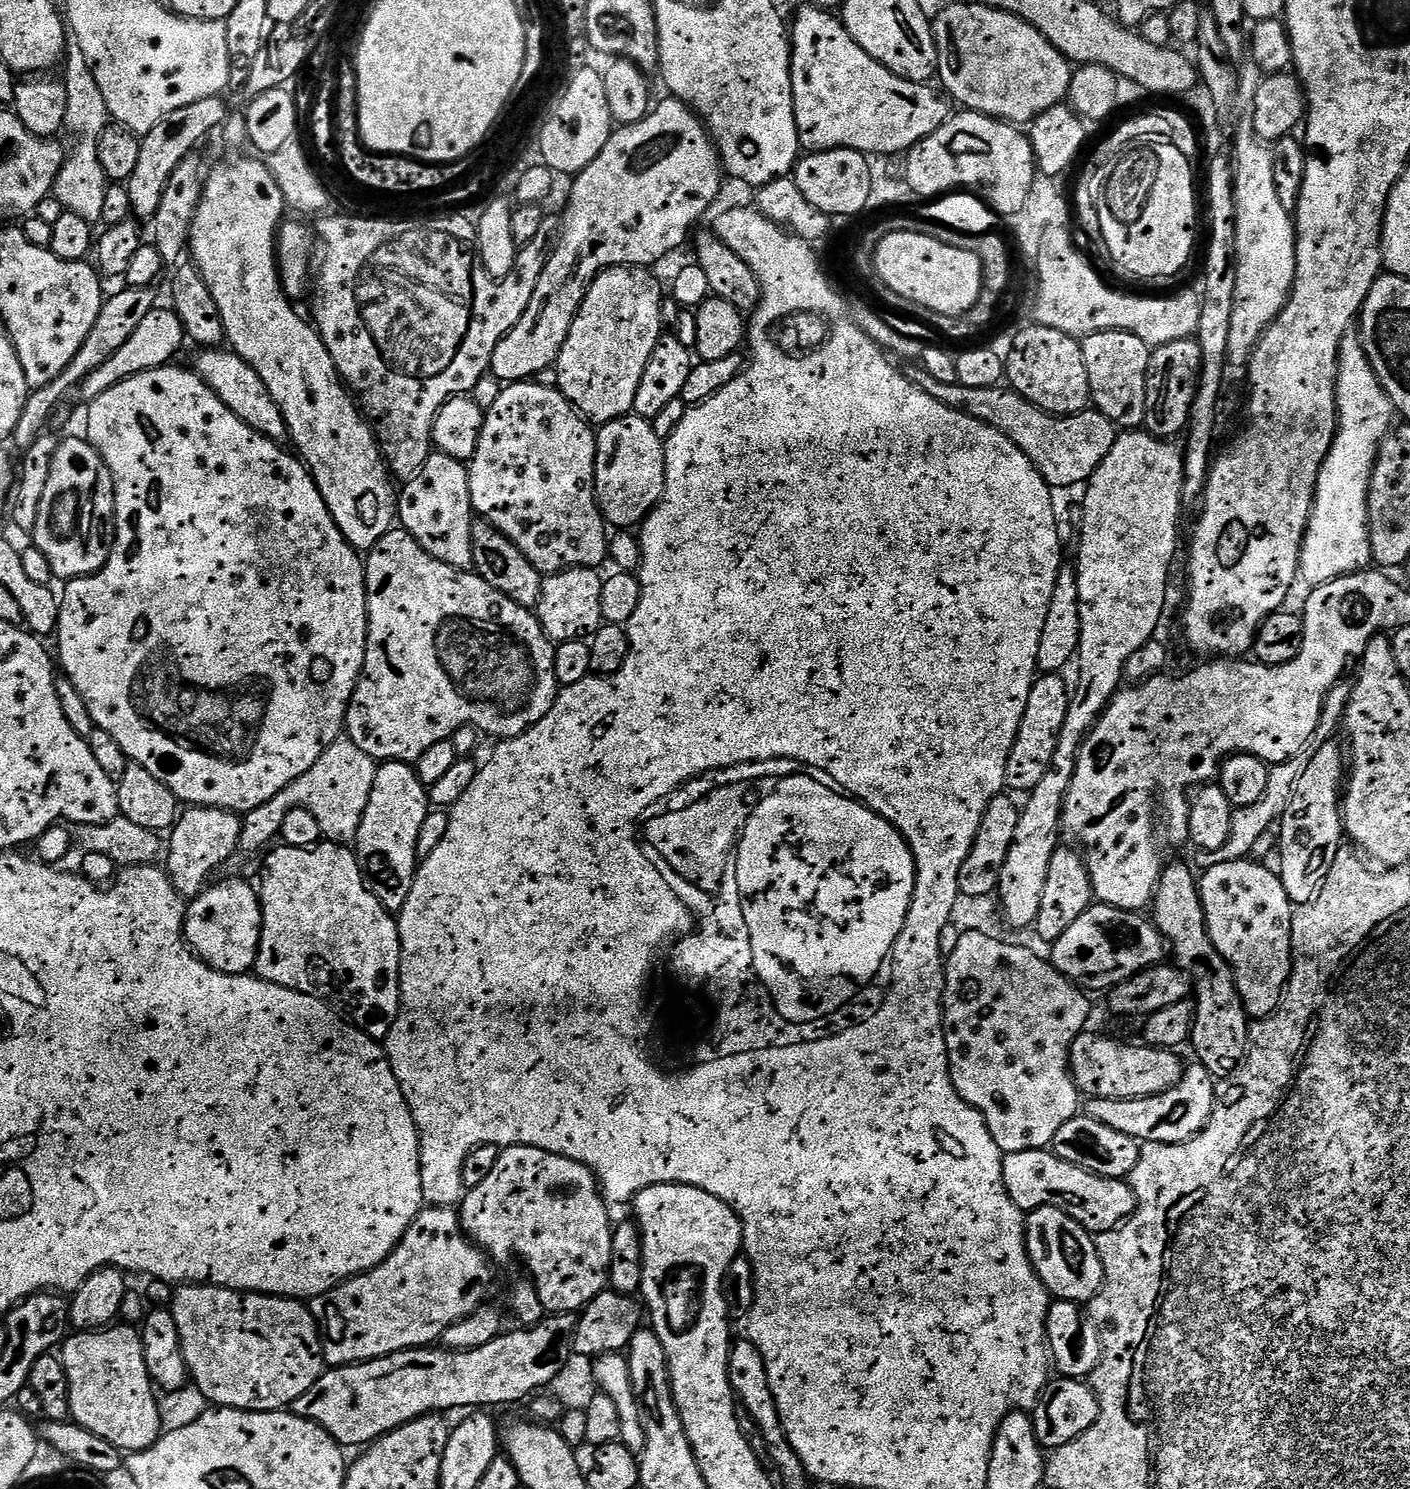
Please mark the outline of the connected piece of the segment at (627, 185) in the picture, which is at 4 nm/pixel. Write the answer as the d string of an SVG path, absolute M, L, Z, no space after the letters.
M667 98L655 105L649 111L646 118L642 118L637 124L626 124L617 127L613 131L612 137L602 146L602 154L590 162L581 172L575 173L572 184L572 193L568 196L568 209L562 212L562 231L560 241L556 243L554 254L550 262L546 262L546 270L542 270L542 278L538 278L538 286L534 286L534 298L530 298L530 306L526 306L526 314L522 314L519 322L506 333L502 342L492 355L491 375L495 376L501 382L528 382L536 378L542 370L553 367L566 342L566 334L570 334L570 326L574 326L574 318L586 298L588 288L593 280L604 271L605 268L614 268L617 266L652 266L655 260L660 260L663 256L671 254L675 248L680 248L684 244L684 239L693 235L696 223L708 212L708 207L720 196L720 176L722 177L722 165L720 163L720 154L716 150L716 145L712 143L712 138L704 127L703 120L692 111L688 105L675 98Z

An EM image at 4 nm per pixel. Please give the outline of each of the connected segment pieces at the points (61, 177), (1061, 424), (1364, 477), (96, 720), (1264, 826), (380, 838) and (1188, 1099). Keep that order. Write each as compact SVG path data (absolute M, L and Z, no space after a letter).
M67 31L62 79L66 86L65 127L69 133L76 132L76 145L65 155L64 165L58 170L58 178L51 195L56 196L58 202L62 202L64 209L78 214L78 218L86 218L88 224L96 226L102 221L102 206L106 202L106 190L110 186L108 176L103 172L102 164L98 160L99 138L109 126L110 117L102 90L98 89L98 82L86 62L81 44L72 31Z
M917 367L915 371L916 373L911 373L910 379L922 390L926 390L926 394L930 394L930 398L988 425L989 428L1006 434L1006 438L1010 438L1010 442L1014 442L1014 446L1018 446L1018 450L1022 450L1022 454L1026 454L1026 458L1030 458L1030 462L1038 470L1038 474L1042 474L1048 487L1053 490L1072 488L1075 484L1087 485L1094 470L1098 470L1098 466L1102 466L1102 458L1106 458L1106 454L1110 454L1110 446L1114 446L1118 435L1118 429L1110 422L1110 418L1106 418L1101 412L1095 410L1085 410L1073 416L1052 416L1041 408L1035 408L1029 400L1022 398L1008 386L991 388L990 386L947 384L938 382L932 375L926 374L926 370L922 367Z
M1349 334L1345 336L1340 343L1340 365L1338 366L1338 374L1336 375L1336 418L1338 421L1338 431L1332 449L1326 454L1326 458L1322 462L1322 470L1318 474L1318 482L1316 483L1316 497L1312 503L1312 513L1308 519L1308 529L1304 535L1304 545L1300 547L1300 570L1299 579L1308 583L1308 586L1317 584L1325 584L1331 580L1337 580L1343 576L1348 576L1351 572L1363 572L1373 563L1372 543L1370 542L1370 534L1368 533L1368 491L1370 490L1370 482L1374 474L1374 466L1376 465L1376 455L1380 453L1380 444L1393 431L1392 416L1394 417L1394 409L1392 400L1384 392L1384 387L1378 382L1378 378L1374 374L1374 370L1370 366L1370 362L1366 358L1366 350L1360 344L1359 335Z
M165 366L146 370L142 374L134 374L134 378L126 378L126 382L118 382L118 386L106 390L106 394L102 394L97 400L91 401L87 405L88 433L86 433L86 439L94 446L94 450L98 450L98 454L106 462L116 491L116 541L110 550L110 558L106 562L106 566L102 566L102 570L98 570L92 576L80 576L77 580L69 580L63 585L64 596L62 592L59 597L60 617L54 633L54 641L56 640L57 646L60 647L59 667L62 672L62 667L64 667L63 675L78 690L78 694L82 694L82 698L90 710L93 725L106 730L106 734L110 734L110 738L114 738L114 742L118 742L118 746L122 746L122 750L128 755L131 763L140 764L146 770L150 770L150 774L154 774L154 778L158 778L158 782L162 782L168 787L176 795L177 801L183 802L185 805L202 808L229 808L237 814L247 814L256 808L261 808L266 802L270 802L270 798L274 798L279 792L286 790L286 786L293 784L299 776L306 774L306 770L310 770L310 766L314 766L314 762L318 762L318 758L322 758L325 750L333 742L341 739L342 733L345 731L348 703L352 700L356 684L360 680L360 672L364 669L366 642L368 641L368 595L364 585L364 564L361 557L360 560L356 557L359 556L357 549L353 548L348 543L348 539L338 530L318 486L312 480L312 473L305 468L303 460L297 458L291 451L289 451L290 453L283 452L277 441L266 438L255 432L250 426L246 426L246 422L237 418L214 395L210 385L197 376L195 371L188 369L187 372L184 368L176 367Z
M1346 682L1336 684L1332 688L1330 694L1327 695L1326 702L1323 703L1322 715L1318 722L1318 728L1315 731L1314 738L1310 738L1306 742L1306 746L1302 746L1302 750L1290 758L1286 763L1275 764L1269 767L1267 776L1267 788L1263 797L1255 803L1254 806L1246 806L1233 809L1231 818L1231 832L1230 838L1227 840L1225 846L1221 850L1201 852L1196 856L1195 867L1199 871L1209 869L1210 866L1221 865L1222 862L1236 861L1247 859L1254 848L1254 843L1261 834L1268 832L1284 815L1286 806L1289 804L1289 798L1293 794L1293 786L1296 785L1297 779L1302 776L1304 770L1310 766L1310 761L1318 754L1318 751L1328 742L1333 739L1336 728L1341 727L1344 713L1349 704L1351 685Z
M384 762L377 767L376 777L370 781L368 805L362 814L362 822L358 826L354 851L364 879L368 881L368 889L376 895L378 902L382 902L382 906L393 914L399 913L406 898L410 898L410 890L416 881L418 833L422 831L422 822L426 822L429 811L429 789L417 776L416 769L411 763Z
M1192 1062L1185 1067L1182 1082L1170 1090L1166 1090L1157 1096L1142 1098L1141 1100L1093 1100L1089 1099L1086 1104L1087 1115L1112 1130L1121 1131L1122 1134L1130 1135L1139 1142L1150 1144L1181 1144L1192 1140L1208 1125L1212 1118L1212 1108L1216 1105L1216 1084L1211 1073L1199 1062Z

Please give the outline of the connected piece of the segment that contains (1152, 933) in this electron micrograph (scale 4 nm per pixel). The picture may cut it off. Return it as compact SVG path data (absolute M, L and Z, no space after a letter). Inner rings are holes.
M1098 902L1084 911L1078 921L1051 945L1050 952L1050 962L1057 972L1073 984L1088 992L1104 992L1161 963L1166 956L1166 941L1145 915Z

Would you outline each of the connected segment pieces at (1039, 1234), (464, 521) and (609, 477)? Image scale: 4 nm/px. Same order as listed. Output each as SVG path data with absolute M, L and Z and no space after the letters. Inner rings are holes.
M1042 1206L1027 1213L1024 1233L1030 1262L1056 1300L1068 1300L1084 1306L1097 1296L1104 1281L1104 1271L1093 1233L1070 1218L1070 1214L1054 1206Z
M433 451L419 474L399 489L399 527L409 532L426 554L438 558L438 562L446 562L446 566L454 566L459 572L471 572L474 562L473 523L467 463L450 458L445 452Z
M635 414L619 416L617 420L612 420L609 424L603 425L596 433L596 497L600 499L600 512L604 515L605 521L616 530L632 530L643 525L644 519L656 509L657 504L664 499L664 483L666 482L666 458L664 457L664 441L654 434L651 419Z

